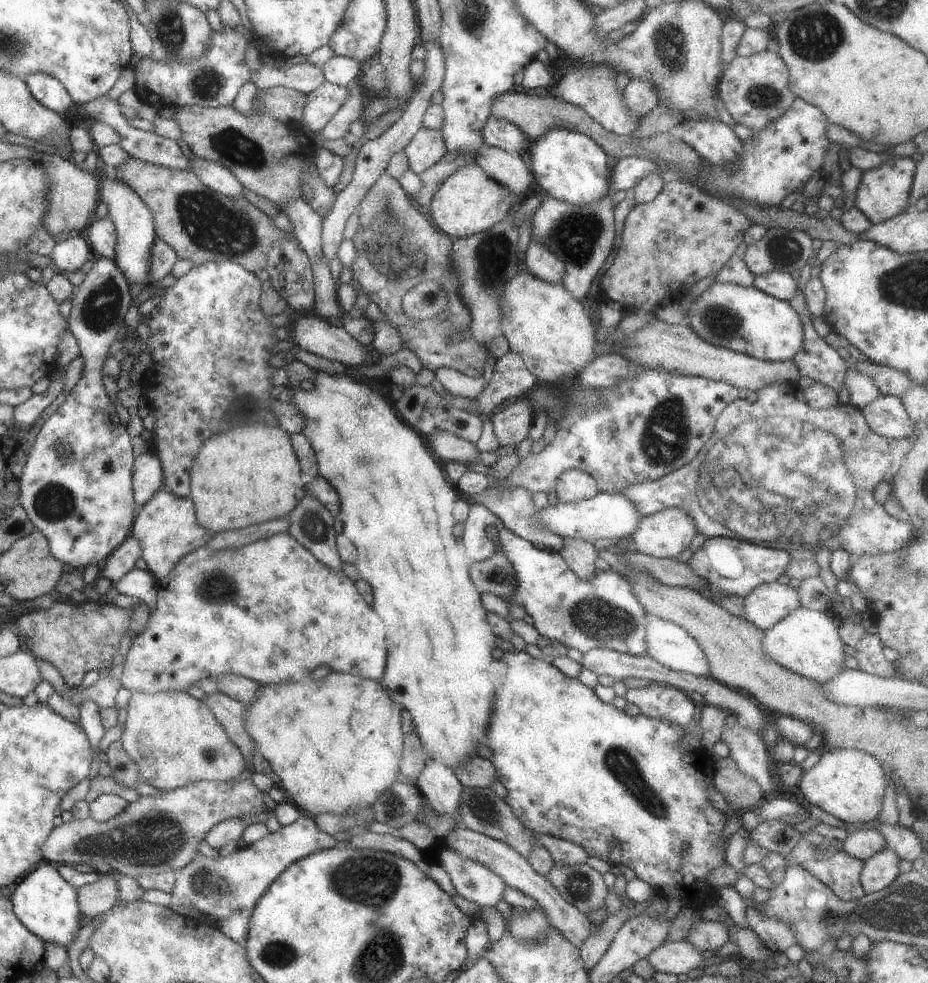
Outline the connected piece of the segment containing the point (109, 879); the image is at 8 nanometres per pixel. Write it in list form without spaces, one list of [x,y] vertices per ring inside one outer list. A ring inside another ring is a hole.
[[[101,873],[96,882],[85,884],[76,890],[77,910],[86,922],[89,918],[105,912],[117,900],[117,878],[113,874]]]

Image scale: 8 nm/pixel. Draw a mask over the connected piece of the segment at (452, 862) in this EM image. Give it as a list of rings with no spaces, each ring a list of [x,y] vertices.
[[[449,847],[431,850],[436,858],[436,864],[447,874],[457,895],[467,902],[473,902],[479,908],[495,907],[501,900],[506,885],[495,872],[481,866],[479,862],[463,858]]]

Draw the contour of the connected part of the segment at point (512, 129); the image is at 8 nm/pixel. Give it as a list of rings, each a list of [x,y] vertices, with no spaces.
[[[488,116],[481,126],[484,145],[493,146],[511,155],[526,155],[530,140],[527,140],[511,122]]]

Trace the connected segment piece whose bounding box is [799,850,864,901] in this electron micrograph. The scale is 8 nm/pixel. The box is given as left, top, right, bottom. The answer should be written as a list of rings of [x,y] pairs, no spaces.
[[[839,850],[821,860],[803,860],[799,864],[811,877],[819,880],[839,900],[859,900],[864,896],[859,884],[864,862]]]

